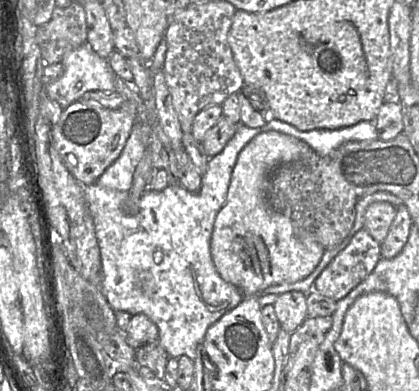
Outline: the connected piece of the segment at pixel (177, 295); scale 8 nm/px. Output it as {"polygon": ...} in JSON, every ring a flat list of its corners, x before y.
{"polygon":[[238,124,235,134,223,150,209,158,198,192,189,192,179,184,169,185,161,191,146,190,140,198,137,213,123,210,128,191,109,189,97,183,84,187,100,248,103,272,101,290,104,296,115,312,125,311,131,315,143,313,149,317,158,327,160,344,175,359,185,355,192,361,195,358,202,360,202,346,209,327,244,298,238,287,226,282,218,273,212,260,210,241,216,216,227,198,238,155,260,133,260,127]]}

